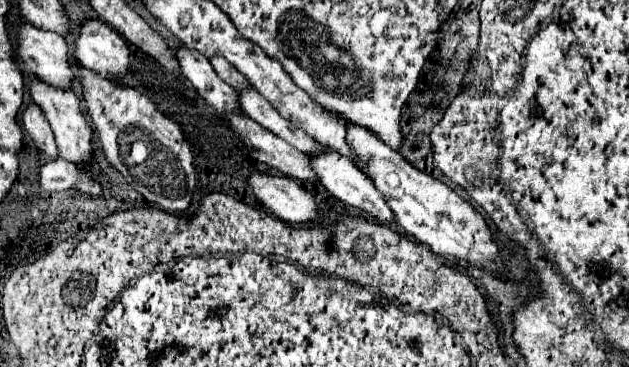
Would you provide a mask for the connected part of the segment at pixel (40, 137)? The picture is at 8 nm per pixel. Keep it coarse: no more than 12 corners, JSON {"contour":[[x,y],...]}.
{"contour":[[39,105],[23,113],[23,127],[51,159],[59,155],[49,121]]}

